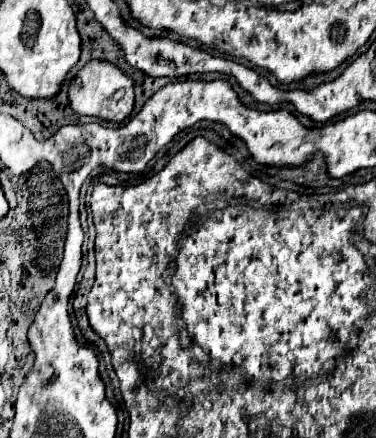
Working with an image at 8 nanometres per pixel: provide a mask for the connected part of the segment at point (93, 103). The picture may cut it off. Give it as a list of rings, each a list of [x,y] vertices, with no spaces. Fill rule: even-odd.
[[[90,60],[78,72],[78,76],[70,82],[68,100],[70,100],[70,108],[82,116],[96,116],[96,118],[102,118],[108,122],[122,122],[124,118],[130,116],[130,112],[134,108],[134,88],[132,88],[130,76],[126,76],[112,62]],[[118,90],[124,90],[124,94],[120,98],[116,98]]]

